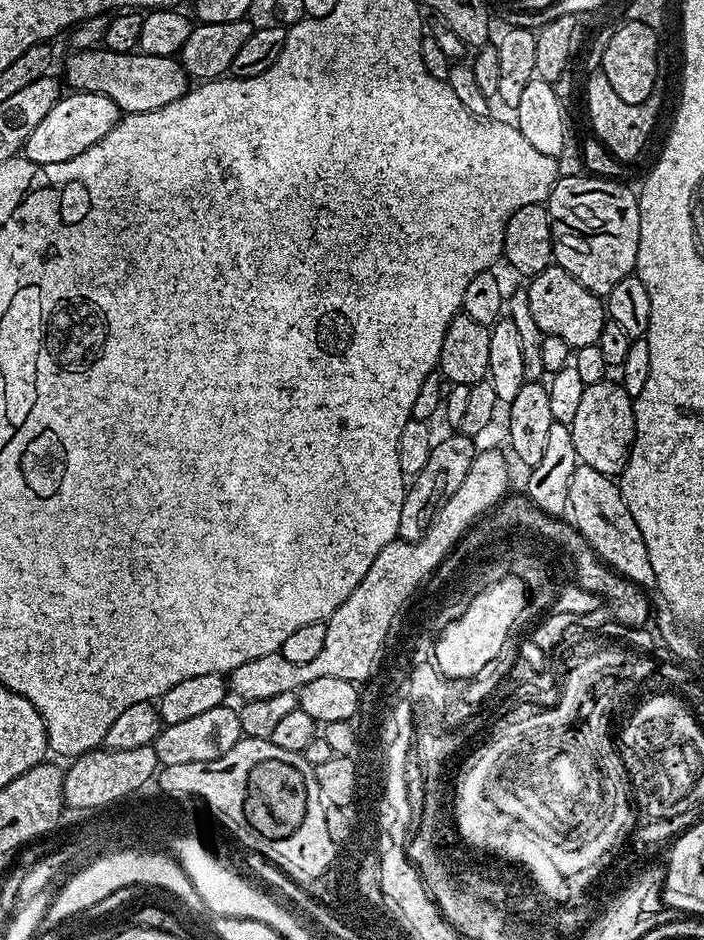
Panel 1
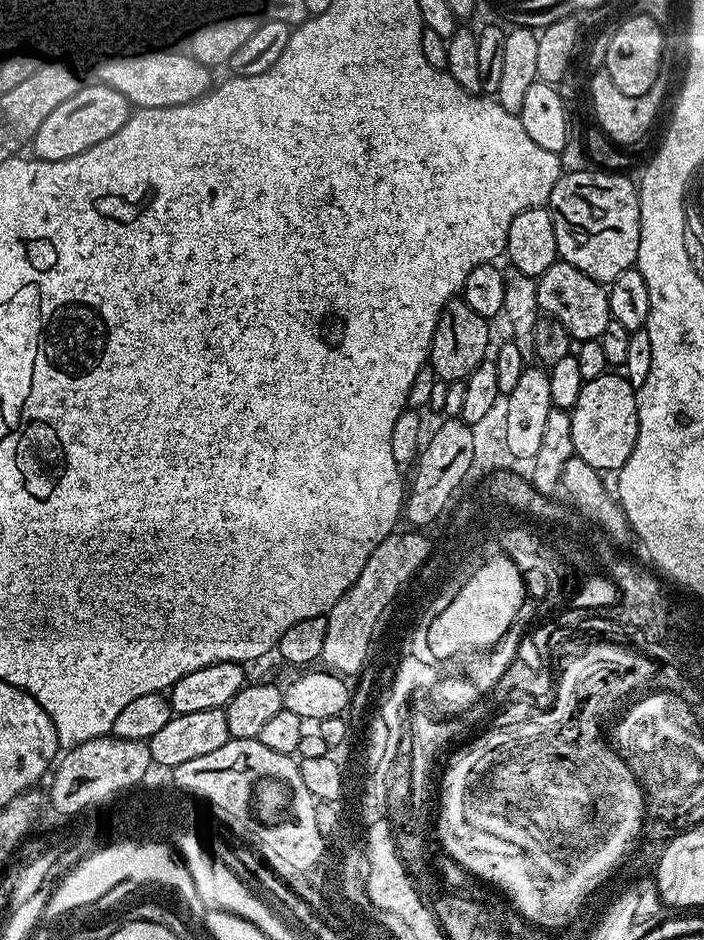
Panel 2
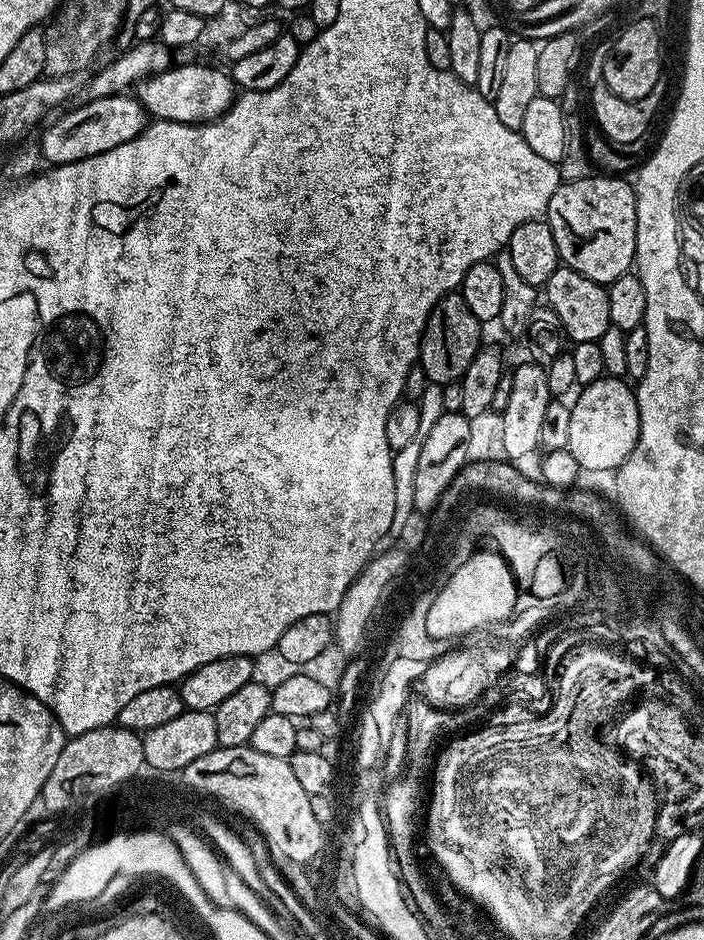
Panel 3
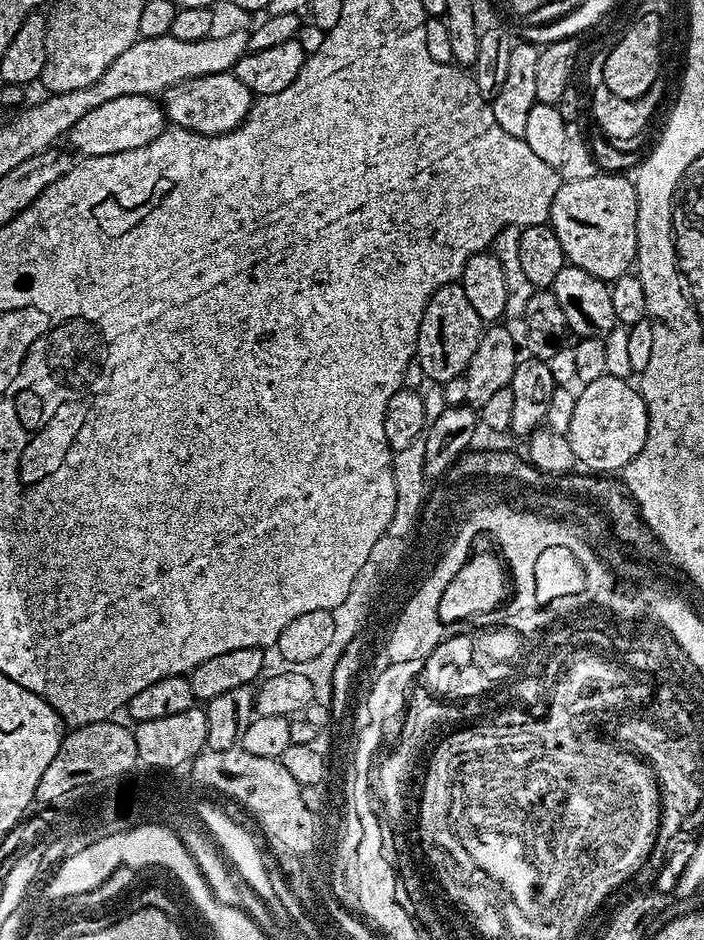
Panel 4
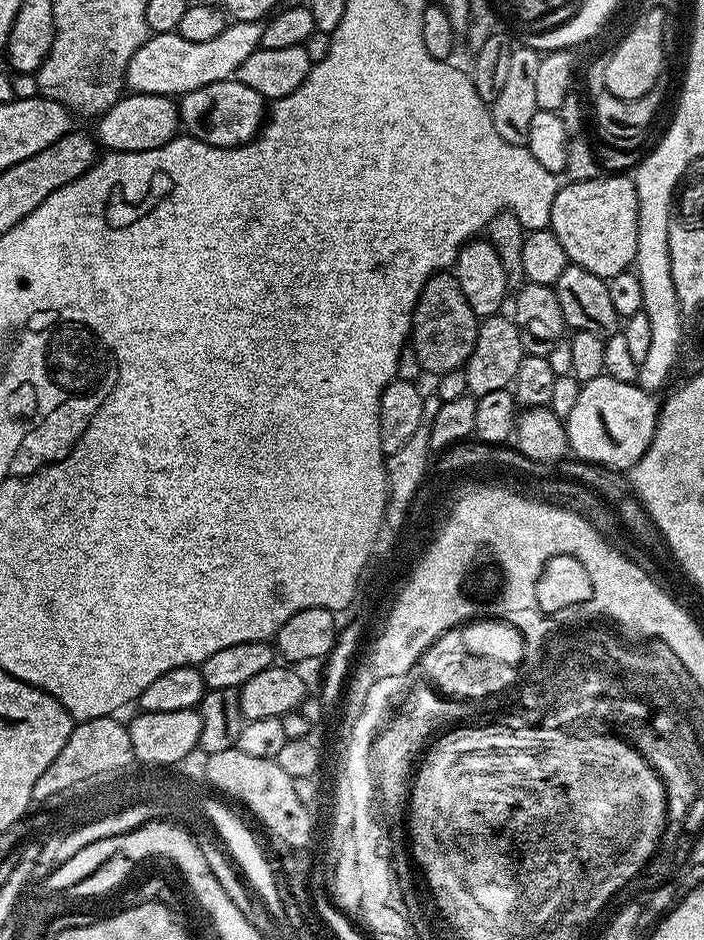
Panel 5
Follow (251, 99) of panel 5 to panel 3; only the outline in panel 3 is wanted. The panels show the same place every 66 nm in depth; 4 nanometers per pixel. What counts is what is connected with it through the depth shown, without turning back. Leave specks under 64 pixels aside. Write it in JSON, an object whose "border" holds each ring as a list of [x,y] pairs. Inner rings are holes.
{"border":[[[178,64],[139,82],[138,99],[149,117],[183,124],[206,124],[232,107],[238,89],[225,69],[223,72],[208,64]]]}

